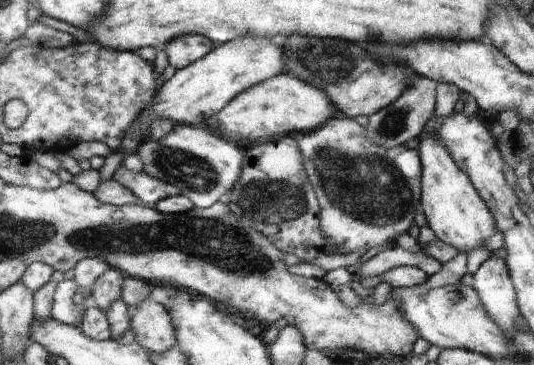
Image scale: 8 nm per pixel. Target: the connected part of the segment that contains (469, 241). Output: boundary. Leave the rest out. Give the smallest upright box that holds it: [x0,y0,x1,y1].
[416,133,497,253]

